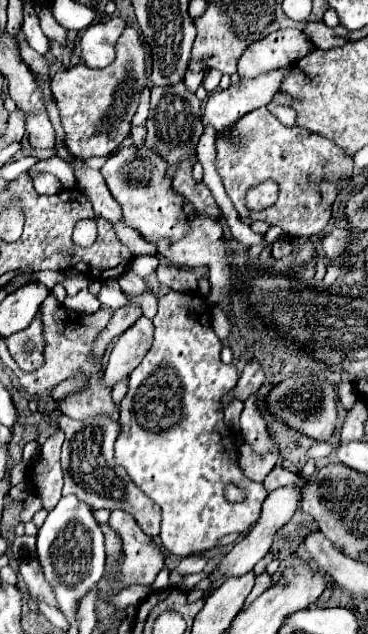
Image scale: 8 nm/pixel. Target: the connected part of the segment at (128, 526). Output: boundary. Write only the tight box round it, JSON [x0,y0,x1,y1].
[108,510,164,588]

